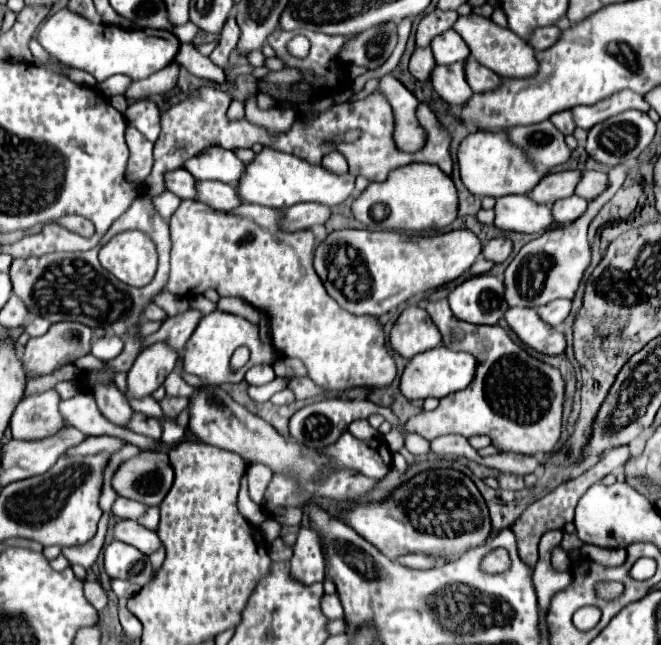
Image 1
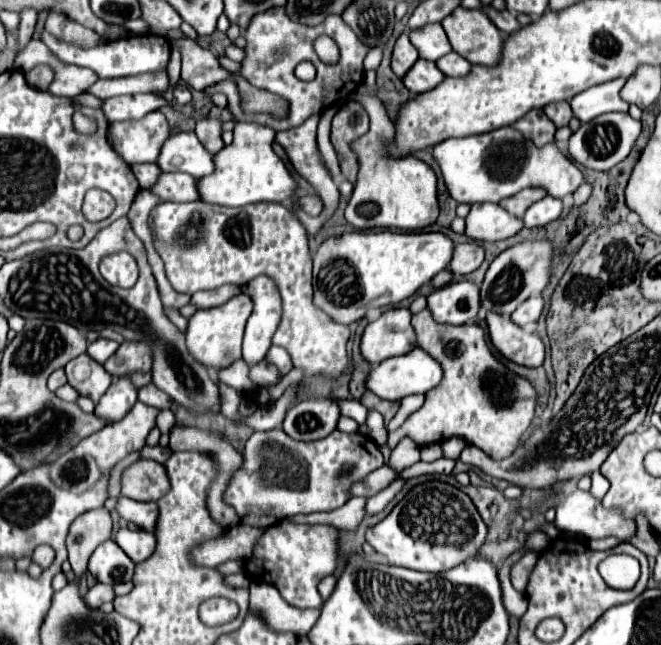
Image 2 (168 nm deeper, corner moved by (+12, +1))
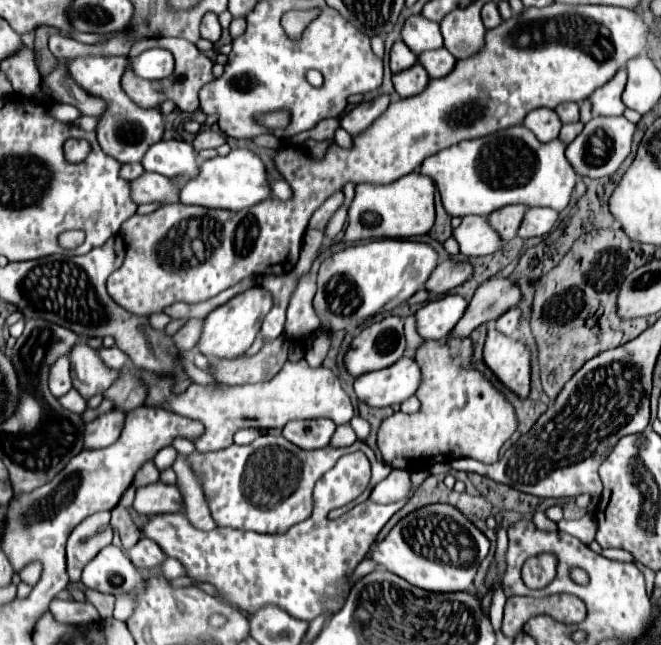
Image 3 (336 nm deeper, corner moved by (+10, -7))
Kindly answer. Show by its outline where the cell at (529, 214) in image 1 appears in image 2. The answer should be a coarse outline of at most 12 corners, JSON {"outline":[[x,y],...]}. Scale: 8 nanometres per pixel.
{"outline":[[476,203],[466,235],[476,241],[508,239],[522,227],[498,203]]}

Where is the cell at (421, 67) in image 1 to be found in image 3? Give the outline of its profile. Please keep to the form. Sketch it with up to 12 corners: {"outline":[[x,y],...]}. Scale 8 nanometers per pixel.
{"outline":[[396,41],[390,51],[392,73],[416,63],[416,55]]}

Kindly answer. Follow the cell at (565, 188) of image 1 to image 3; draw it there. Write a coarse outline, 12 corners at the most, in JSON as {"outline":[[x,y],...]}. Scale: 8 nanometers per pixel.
{"outline":[[508,205],[486,217],[502,235],[502,243],[516,237],[526,209]]}

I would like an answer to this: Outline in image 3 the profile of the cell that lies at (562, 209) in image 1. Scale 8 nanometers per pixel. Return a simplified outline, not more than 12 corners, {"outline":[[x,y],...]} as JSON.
{"outline":[[546,207],[526,211],[518,237],[542,237],[558,213]]}

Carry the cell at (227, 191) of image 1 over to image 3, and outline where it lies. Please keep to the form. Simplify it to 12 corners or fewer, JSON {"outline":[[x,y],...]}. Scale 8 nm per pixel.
{"outline":[[158,173],[130,183],[134,203],[178,203],[178,187]]}

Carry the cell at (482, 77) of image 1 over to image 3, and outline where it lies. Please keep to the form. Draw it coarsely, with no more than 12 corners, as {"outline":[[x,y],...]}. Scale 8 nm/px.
{"outline":[[440,47],[418,55],[430,77],[444,77],[456,59]]}

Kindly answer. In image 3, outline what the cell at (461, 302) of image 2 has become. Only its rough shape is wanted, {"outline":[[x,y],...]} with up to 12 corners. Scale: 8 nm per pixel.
{"outline":[[460,295],[428,301],[414,315],[422,339],[442,341],[468,301]]}

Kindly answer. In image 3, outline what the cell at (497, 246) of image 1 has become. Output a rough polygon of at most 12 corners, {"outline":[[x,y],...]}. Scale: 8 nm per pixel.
{"outline":[[438,263],[424,289],[442,295],[472,275],[470,263]]}

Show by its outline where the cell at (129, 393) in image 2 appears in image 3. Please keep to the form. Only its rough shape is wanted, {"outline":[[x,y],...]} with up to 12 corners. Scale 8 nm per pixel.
{"outline":[[108,411],[86,425],[84,449],[104,449],[122,431],[124,413]]}

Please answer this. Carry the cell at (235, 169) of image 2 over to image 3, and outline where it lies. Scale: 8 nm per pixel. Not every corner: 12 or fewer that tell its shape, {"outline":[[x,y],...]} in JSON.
{"outline":[[248,149],[200,163],[180,203],[240,211],[270,197]]}

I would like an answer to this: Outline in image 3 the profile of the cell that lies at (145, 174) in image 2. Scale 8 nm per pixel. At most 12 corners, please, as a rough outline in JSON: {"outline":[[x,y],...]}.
{"outline":[[140,163],[122,165],[126,181],[134,181],[144,173]]}

